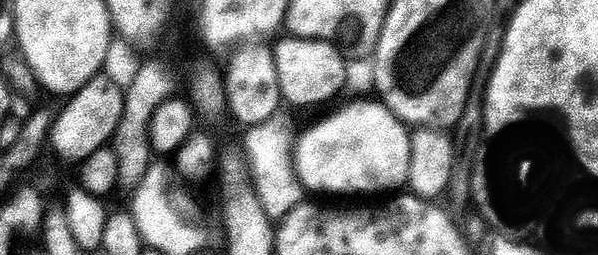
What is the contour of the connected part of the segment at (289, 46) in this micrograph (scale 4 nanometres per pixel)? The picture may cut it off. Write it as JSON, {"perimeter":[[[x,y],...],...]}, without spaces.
{"perimeter":[[[288,36],[279,46],[274,46],[273,56],[277,67],[277,83],[284,102],[299,109],[311,109],[314,105],[323,105],[331,101],[347,85],[347,65],[343,62],[344,54],[330,41],[306,41],[300,37]]]}

